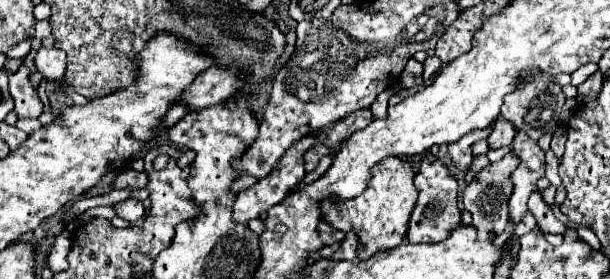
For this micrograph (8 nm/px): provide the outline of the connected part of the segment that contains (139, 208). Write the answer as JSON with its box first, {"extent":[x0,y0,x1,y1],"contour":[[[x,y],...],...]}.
{"extent":[114,200,144,224],"contour":[[[124,200],[124,202],[118,202],[118,204],[114,206],[114,210],[118,212],[120,218],[124,218],[124,220],[128,220],[128,222],[132,222],[132,224],[134,224],[138,218],[142,218],[142,214],[144,214],[144,206],[142,206],[140,200]]]}

